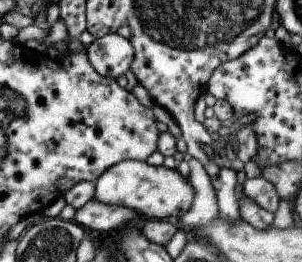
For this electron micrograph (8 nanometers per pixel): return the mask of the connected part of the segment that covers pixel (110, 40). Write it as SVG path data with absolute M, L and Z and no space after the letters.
M107 34L86 47L86 56L97 73L116 79L130 69L134 49L128 39L119 34Z

